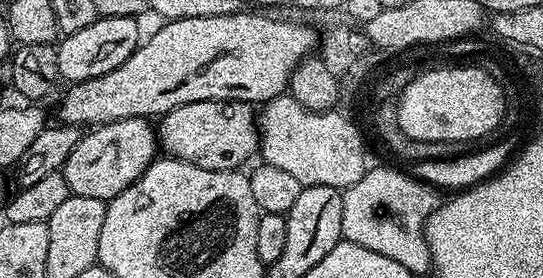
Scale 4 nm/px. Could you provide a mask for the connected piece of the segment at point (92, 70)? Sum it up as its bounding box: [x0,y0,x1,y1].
[56,17,142,85]

